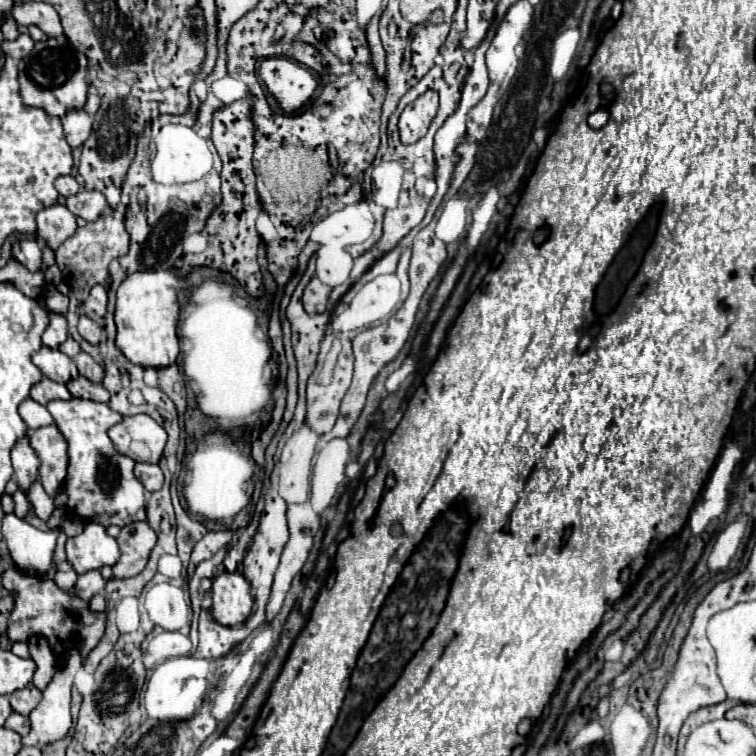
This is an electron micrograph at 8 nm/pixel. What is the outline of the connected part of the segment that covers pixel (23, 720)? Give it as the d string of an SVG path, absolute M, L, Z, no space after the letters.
M10 713L10 717L6 719L4 727L12 729L12 731L16 731L20 735L26 735L30 731L30 721L28 721L28 717L24 717L20 713Z

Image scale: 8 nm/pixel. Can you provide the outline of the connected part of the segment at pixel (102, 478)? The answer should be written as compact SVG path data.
M52 399L46 405L50 415L54 417L58 429L68 441L68 477L66 477L66 491L68 491L68 511L76 513L86 521L100 523L104 527L118 525L124 527L138 519L138 513L144 509L144 487L134 477L134 461L126 455L120 455L110 437L108 429L122 421L122 415L112 411L106 403L96 403L90 399Z

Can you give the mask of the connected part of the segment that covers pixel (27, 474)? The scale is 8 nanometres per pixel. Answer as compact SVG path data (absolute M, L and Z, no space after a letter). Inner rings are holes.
M24 435L24 439L16 441L16 447L12 447L12 451L10 451L10 459L12 459L18 487L28 491L28 487L38 479L38 467L40 467L40 459L38 459L36 451L32 451L28 435Z

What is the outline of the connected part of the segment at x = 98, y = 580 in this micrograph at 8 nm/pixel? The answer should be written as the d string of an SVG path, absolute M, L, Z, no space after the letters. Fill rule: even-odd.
M88 571L88 573L84 573L84 575L78 575L78 581L76 581L76 585L74 585L74 593L76 593L80 599L88 601L88 599L92 599L96 593L102 593L102 591L104 591L104 585L106 585L106 581L102 579L100 571Z

